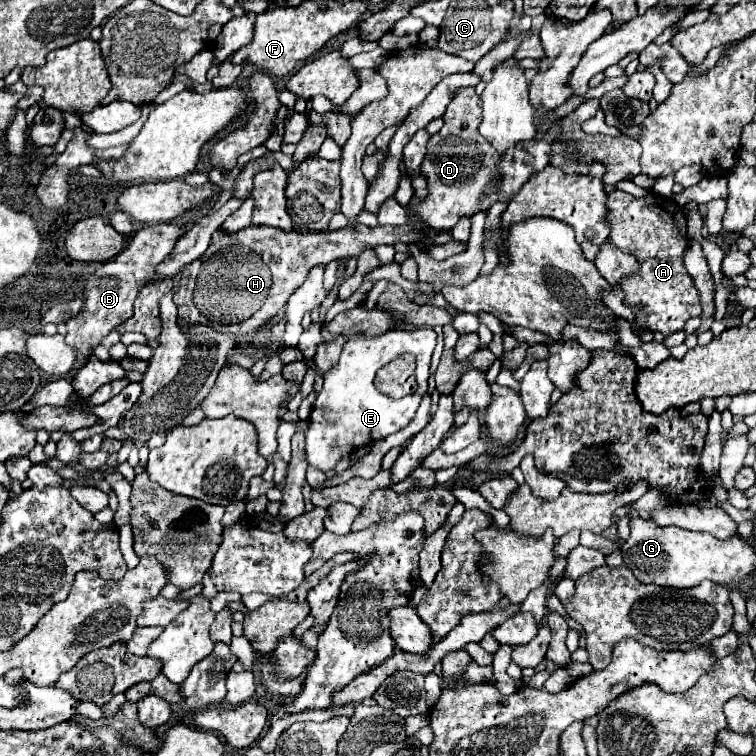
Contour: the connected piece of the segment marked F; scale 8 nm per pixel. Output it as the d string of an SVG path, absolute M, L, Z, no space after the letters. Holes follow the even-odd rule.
M302 1L298 7L266 11L258 15L254 21L252 43L236 51L236 55L232 55L232 63L256 65L270 75L286 77L304 59L308 59L312 53L322 49L330 37L352 27L366 13L366 9L368 9L368 3L364 1L348 1L348 5L342 5L336 1ZM322 5L326 5L326 9L322 9Z

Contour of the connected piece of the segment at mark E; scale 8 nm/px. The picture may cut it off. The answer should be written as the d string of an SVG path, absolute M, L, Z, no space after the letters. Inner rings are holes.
M394 327L380 337L356 335L346 341L338 365L324 377L324 387L316 397L314 411L310 415L310 425L306 431L306 459L312 467L320 471L330 471L344 457L350 457L358 447L380 441L400 429L404 429L416 415L416 411L428 389L430 357L436 347L436 333L430 327L402 329ZM412 353L418 361L416 379L418 390L399 400L390 399L374 387L374 375L380 367L392 359Z

